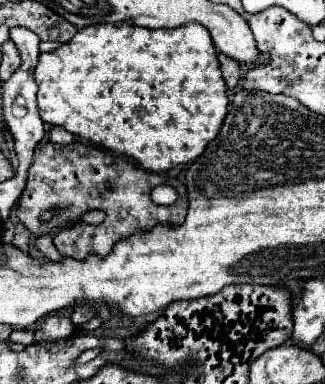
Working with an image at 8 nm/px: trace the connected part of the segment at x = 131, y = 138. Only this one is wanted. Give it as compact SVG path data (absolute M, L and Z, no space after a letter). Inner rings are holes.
M129 22L87 26L73 40L39 54L35 80L39 84L39 114L45 124L61 126L83 140L131 156L151 172L167 172L177 164L195 160L219 134L229 104L217 50L209 32L197 22L175 30L139 28Z

